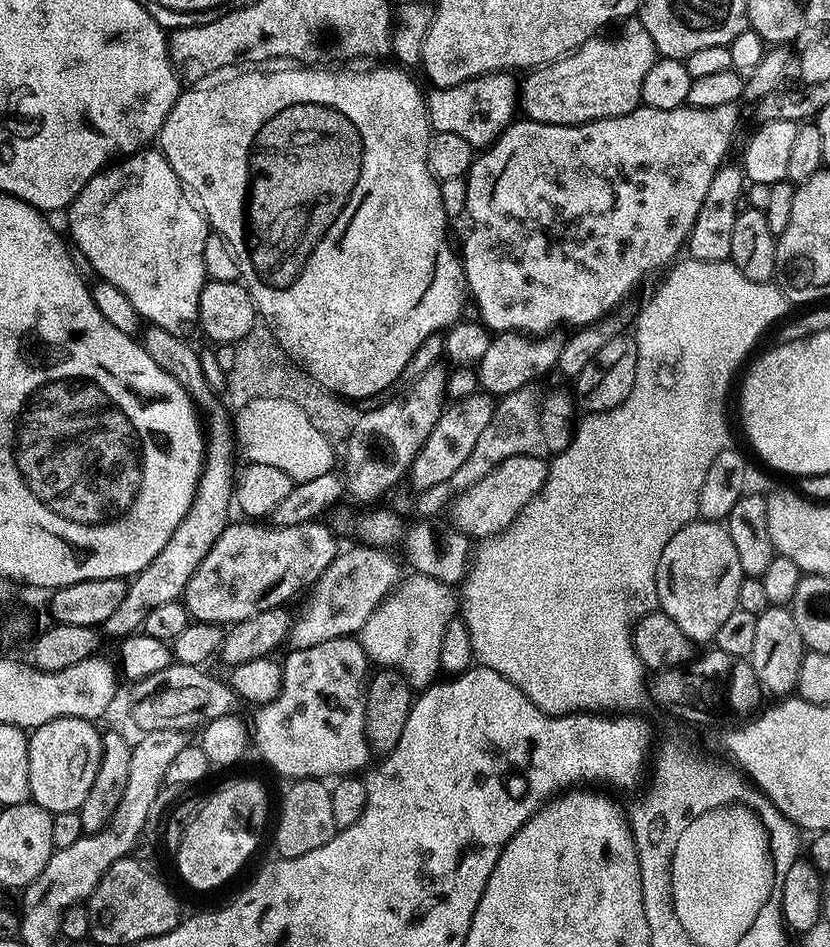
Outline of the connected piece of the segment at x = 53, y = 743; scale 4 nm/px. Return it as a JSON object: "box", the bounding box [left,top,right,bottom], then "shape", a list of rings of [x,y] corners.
{"box":[28,718,102,814],"shape":[[[58,718],[54,722],[46,722],[46,726],[35,729],[28,736],[31,803],[55,814],[77,811],[82,806],[82,802],[86,802],[86,794],[90,794],[90,786],[94,786],[94,774],[98,774],[98,762],[102,754],[102,746],[100,745],[102,732],[96,727],[97,725],[91,720]]]}

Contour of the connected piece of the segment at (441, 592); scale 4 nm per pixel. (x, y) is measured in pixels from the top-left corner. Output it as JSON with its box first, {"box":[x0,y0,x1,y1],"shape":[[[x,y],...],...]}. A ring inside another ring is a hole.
{"box":[358,575,453,692],"shape":[[[413,575],[411,579],[405,579],[399,587],[389,592],[366,618],[358,639],[373,665],[398,672],[411,689],[420,692],[435,683],[440,672],[444,629],[453,615],[453,589],[429,576]]]}

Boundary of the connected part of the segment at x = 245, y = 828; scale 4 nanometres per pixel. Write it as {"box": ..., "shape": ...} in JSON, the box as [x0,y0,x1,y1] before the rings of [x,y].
{"box":[174,780,268,892],"shape":[[[232,780],[224,784],[200,809],[192,821],[183,825],[181,844],[174,853],[176,872],[196,892],[212,892],[220,888],[231,876],[240,872],[240,867],[252,856],[256,843],[260,840],[260,831],[264,828],[264,819],[268,816],[268,792],[256,780]]]}

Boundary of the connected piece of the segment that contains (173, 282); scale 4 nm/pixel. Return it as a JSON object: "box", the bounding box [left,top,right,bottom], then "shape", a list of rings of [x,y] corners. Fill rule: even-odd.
{"box":[66,150,210,337],"shape":[[[141,150],[133,152],[130,156],[125,156],[119,162],[113,163],[111,166],[97,172],[94,178],[90,178],[90,182],[86,182],[86,186],[82,186],[82,190],[76,197],[72,199],[72,203],[66,209],[68,215],[68,232],[72,235],[72,240],[76,243],[75,251],[88,259],[88,264],[94,271],[100,275],[99,279],[107,284],[109,289],[120,293],[121,297],[153,328],[161,328],[168,330],[170,334],[191,337],[191,332],[197,331],[200,323],[200,315],[198,314],[198,302],[200,295],[206,283],[204,275],[204,243],[210,235],[210,227],[204,214],[199,207],[186,195],[186,189],[181,184],[179,178],[174,174],[174,170],[170,166],[170,162],[166,162],[164,153],[159,150]]]}

